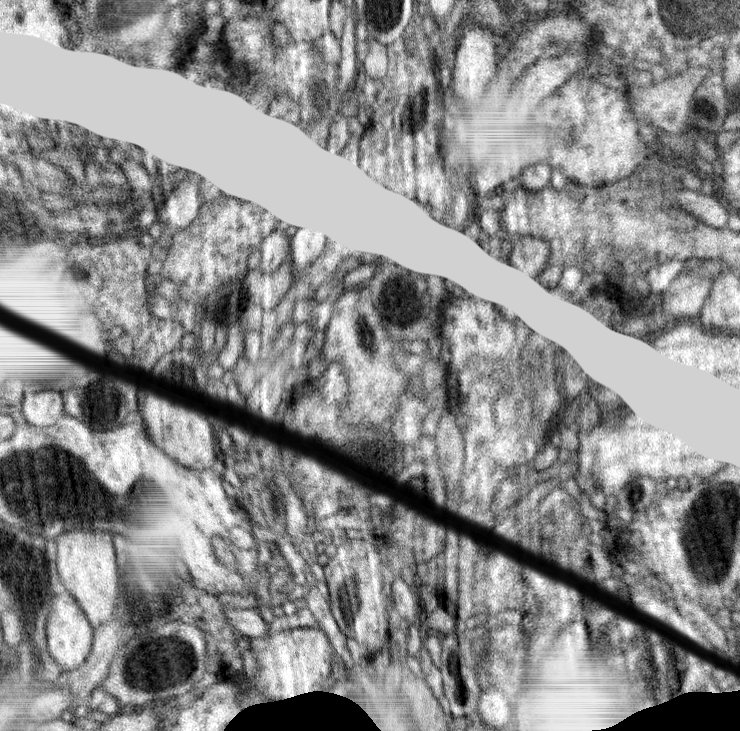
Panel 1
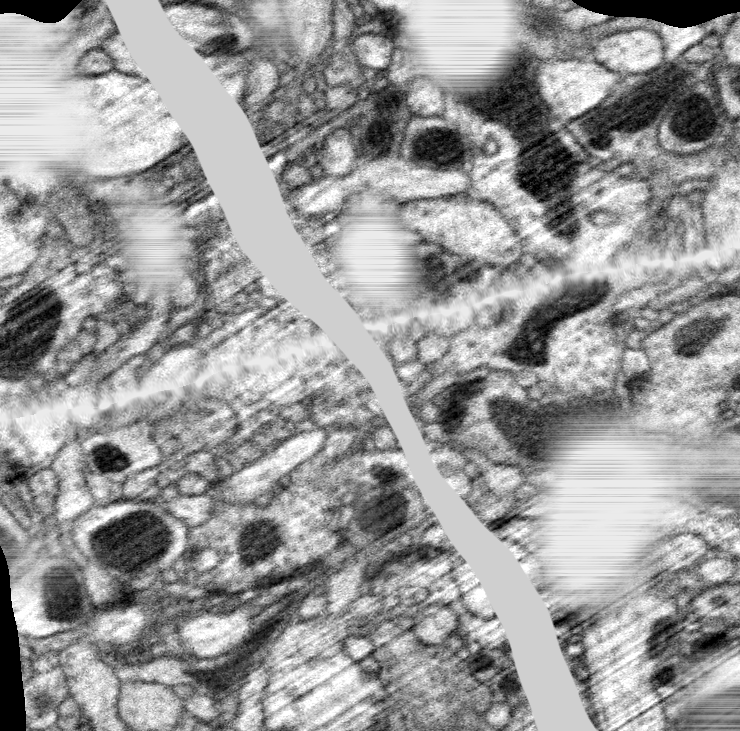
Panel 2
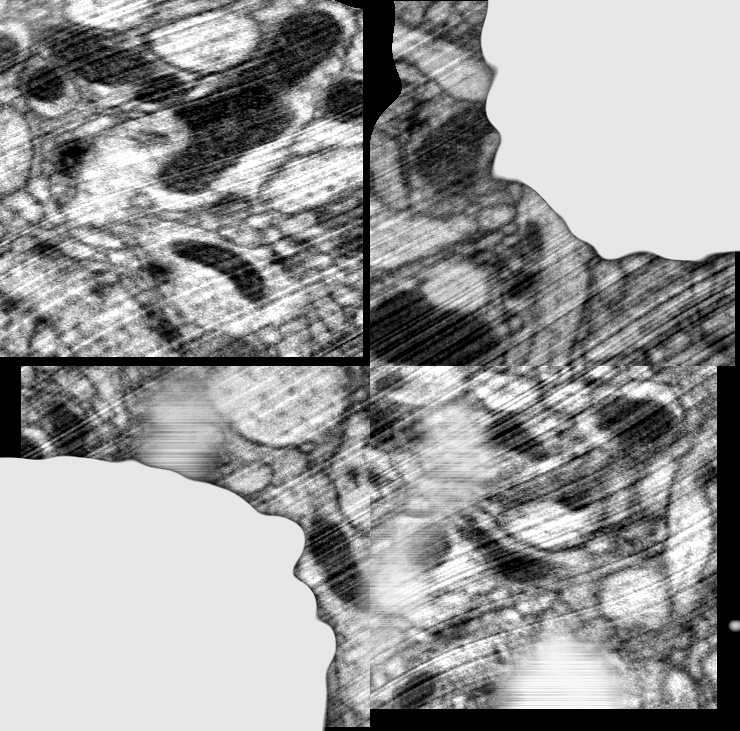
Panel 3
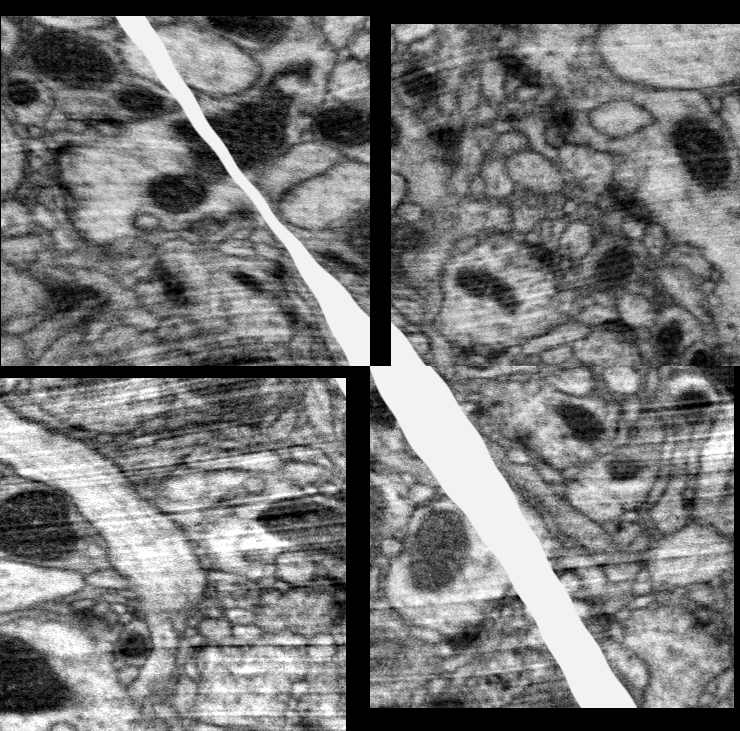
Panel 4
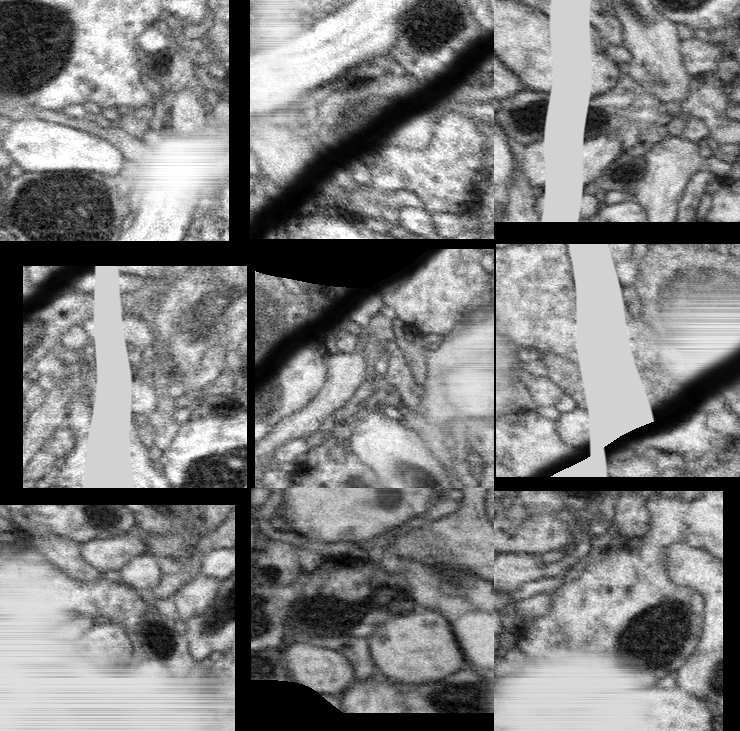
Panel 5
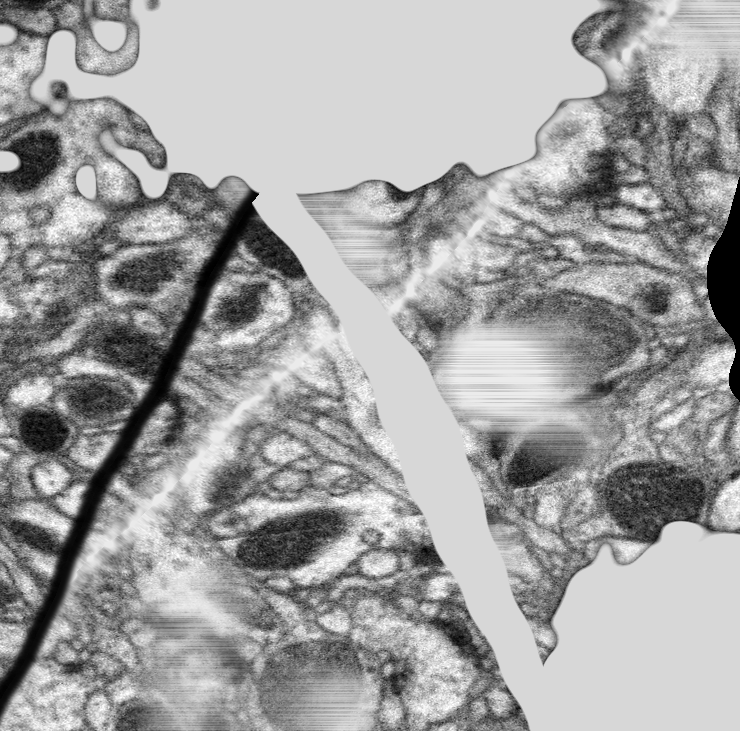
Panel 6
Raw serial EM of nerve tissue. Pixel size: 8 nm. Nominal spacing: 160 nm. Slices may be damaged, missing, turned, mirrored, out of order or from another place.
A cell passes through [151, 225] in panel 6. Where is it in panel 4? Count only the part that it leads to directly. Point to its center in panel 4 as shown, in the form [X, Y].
[528, 169]

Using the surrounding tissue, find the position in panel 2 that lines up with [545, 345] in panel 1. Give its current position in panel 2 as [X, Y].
[478, 640]

